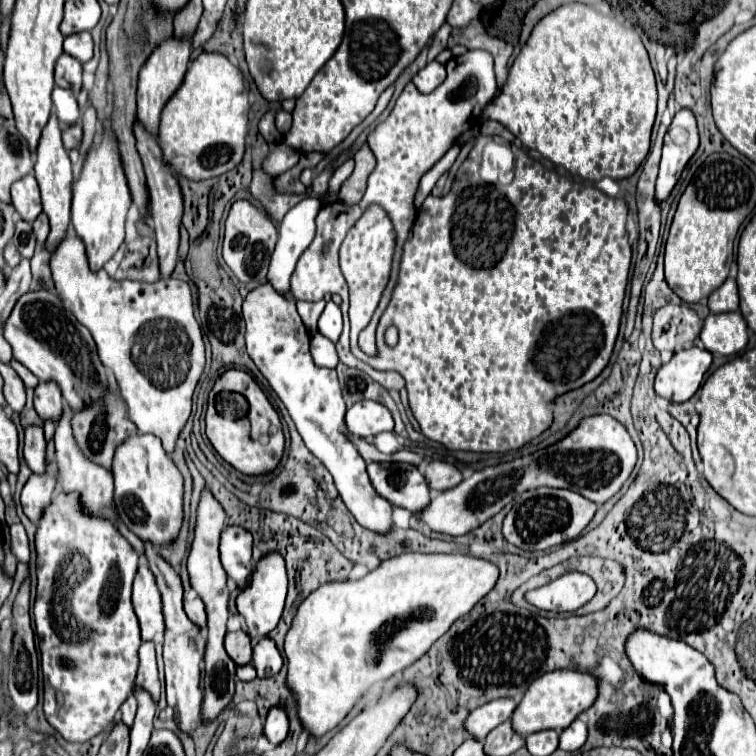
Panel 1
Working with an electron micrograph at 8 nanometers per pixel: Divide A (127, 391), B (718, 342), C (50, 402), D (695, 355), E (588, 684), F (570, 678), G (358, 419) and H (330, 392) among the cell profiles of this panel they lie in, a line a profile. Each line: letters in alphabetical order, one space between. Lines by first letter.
A
B
C
D
E F
G
H

